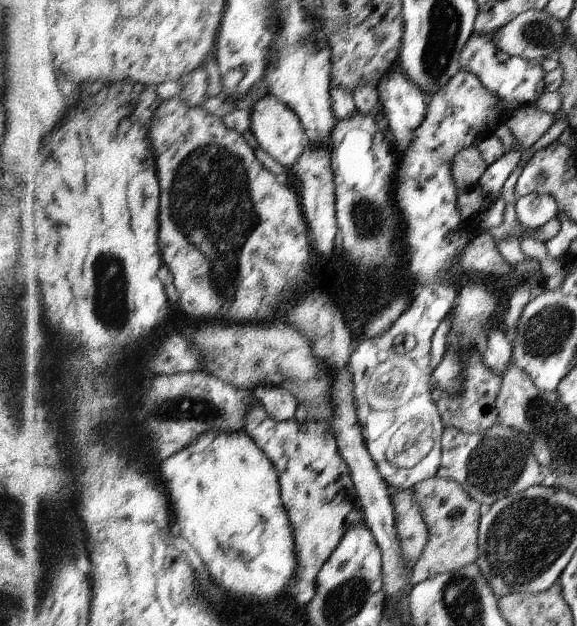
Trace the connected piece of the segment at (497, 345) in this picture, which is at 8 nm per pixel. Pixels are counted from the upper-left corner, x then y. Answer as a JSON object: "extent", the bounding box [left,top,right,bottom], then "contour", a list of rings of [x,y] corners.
{"extent":[482,329,512,376],"contour":[[[490,329],[486,335],[486,346],[482,351],[482,360],[487,368],[500,376],[512,359],[512,342],[501,329]]]}

